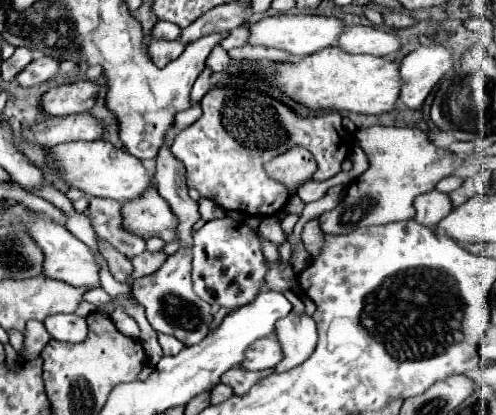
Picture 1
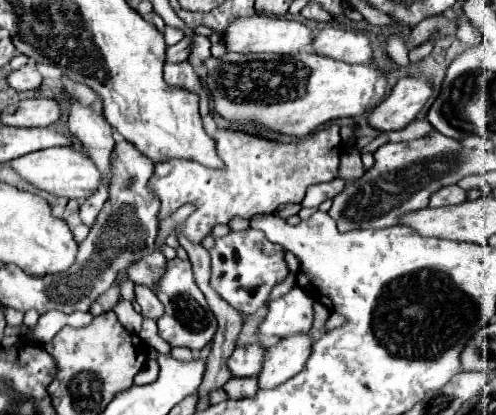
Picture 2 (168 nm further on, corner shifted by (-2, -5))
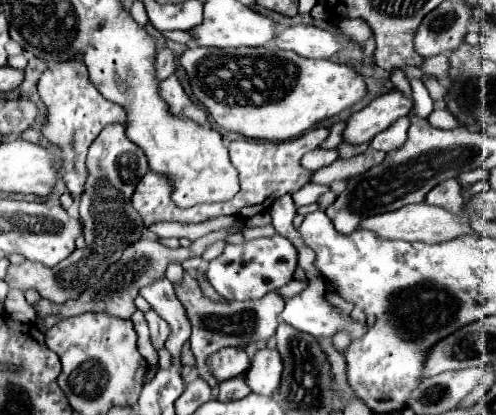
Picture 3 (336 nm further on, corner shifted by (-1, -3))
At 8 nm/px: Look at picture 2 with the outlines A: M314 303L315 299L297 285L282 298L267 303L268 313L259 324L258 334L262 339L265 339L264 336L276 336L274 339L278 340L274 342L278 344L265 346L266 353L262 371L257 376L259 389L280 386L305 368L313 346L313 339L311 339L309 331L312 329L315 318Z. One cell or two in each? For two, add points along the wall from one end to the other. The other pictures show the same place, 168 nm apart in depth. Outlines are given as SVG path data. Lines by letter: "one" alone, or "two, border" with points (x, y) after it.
A: two, border (308, 334), (296, 333), (278, 339)

